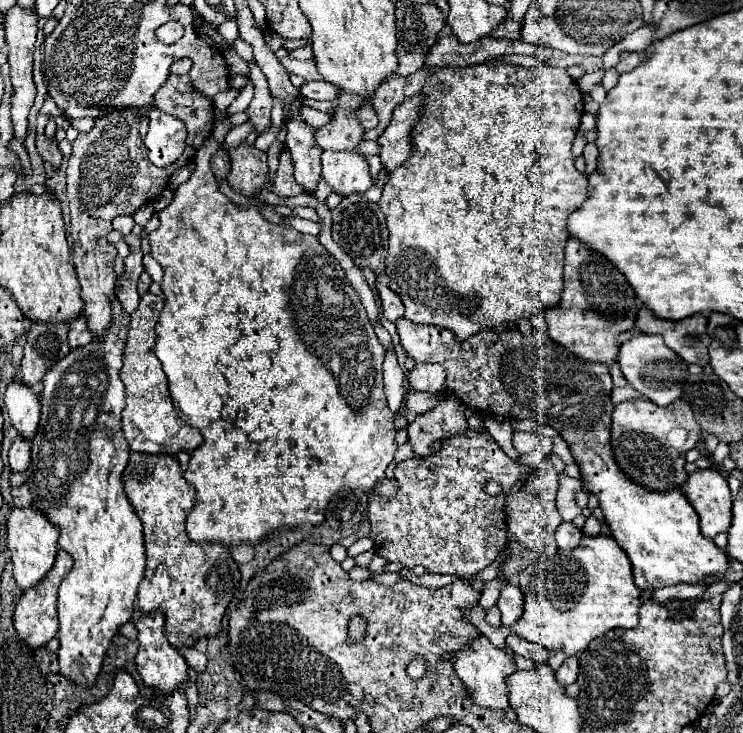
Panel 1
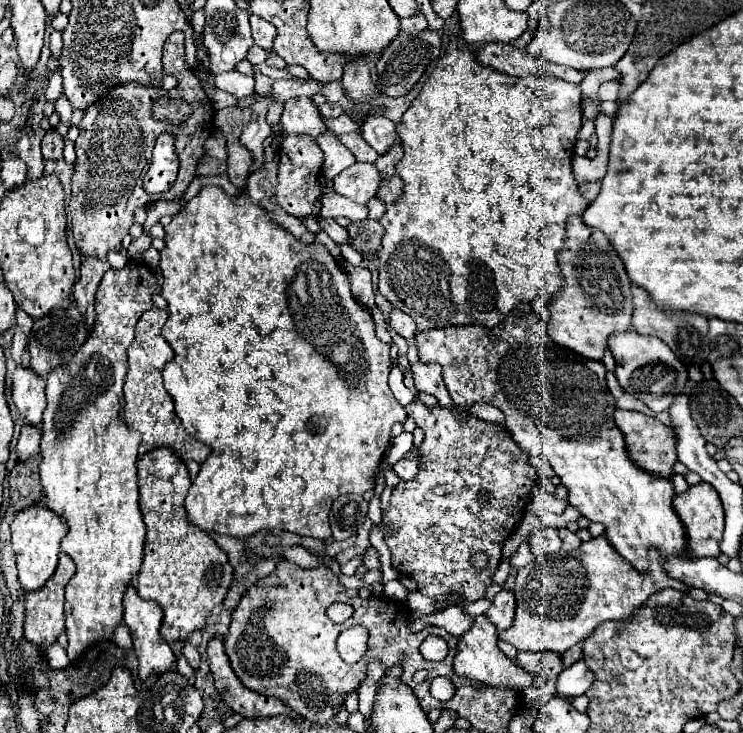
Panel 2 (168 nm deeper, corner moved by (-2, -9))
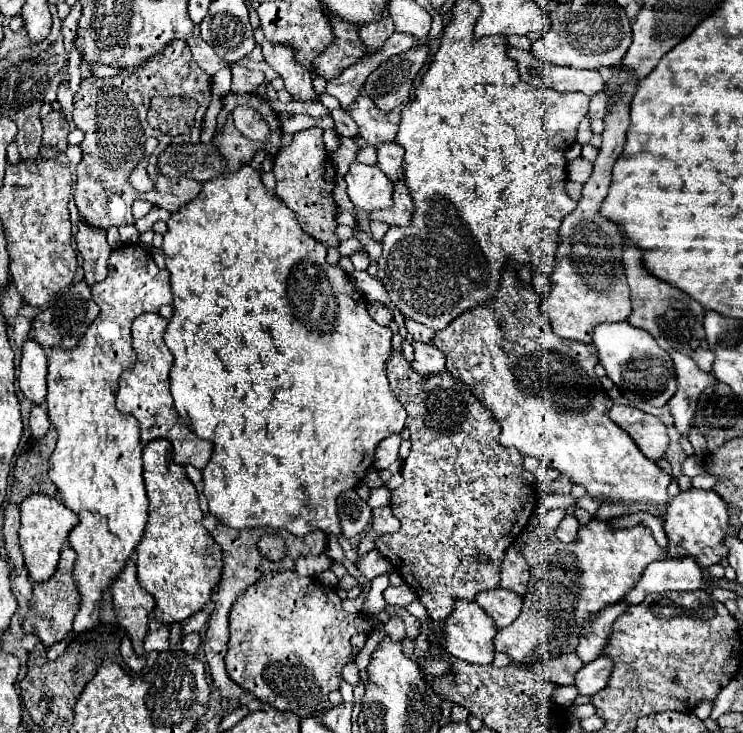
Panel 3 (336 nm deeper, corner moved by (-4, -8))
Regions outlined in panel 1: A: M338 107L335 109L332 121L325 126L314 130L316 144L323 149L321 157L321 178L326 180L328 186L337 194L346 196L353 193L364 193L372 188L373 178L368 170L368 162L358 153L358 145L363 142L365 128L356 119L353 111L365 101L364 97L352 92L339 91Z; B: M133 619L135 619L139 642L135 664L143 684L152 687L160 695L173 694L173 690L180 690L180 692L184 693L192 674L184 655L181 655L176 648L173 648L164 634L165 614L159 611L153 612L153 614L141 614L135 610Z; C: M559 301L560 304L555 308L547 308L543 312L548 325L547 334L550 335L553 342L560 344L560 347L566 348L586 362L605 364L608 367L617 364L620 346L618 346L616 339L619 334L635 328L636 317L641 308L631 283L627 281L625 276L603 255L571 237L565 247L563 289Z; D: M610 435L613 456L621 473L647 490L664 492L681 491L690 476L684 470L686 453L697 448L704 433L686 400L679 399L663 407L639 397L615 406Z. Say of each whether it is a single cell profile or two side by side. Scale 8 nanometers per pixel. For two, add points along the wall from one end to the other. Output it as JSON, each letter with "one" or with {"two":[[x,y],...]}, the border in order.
{"A":{"two":[[323,149],[337,149],[357,153]]},"B":"one","C":"one","D":"one"}

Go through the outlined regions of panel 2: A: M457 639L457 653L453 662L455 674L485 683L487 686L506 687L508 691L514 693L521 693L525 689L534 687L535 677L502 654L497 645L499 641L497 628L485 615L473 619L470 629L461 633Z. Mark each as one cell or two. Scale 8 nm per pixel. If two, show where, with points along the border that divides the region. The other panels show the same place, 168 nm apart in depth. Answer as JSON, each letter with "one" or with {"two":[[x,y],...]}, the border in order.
{"A":"one"}

